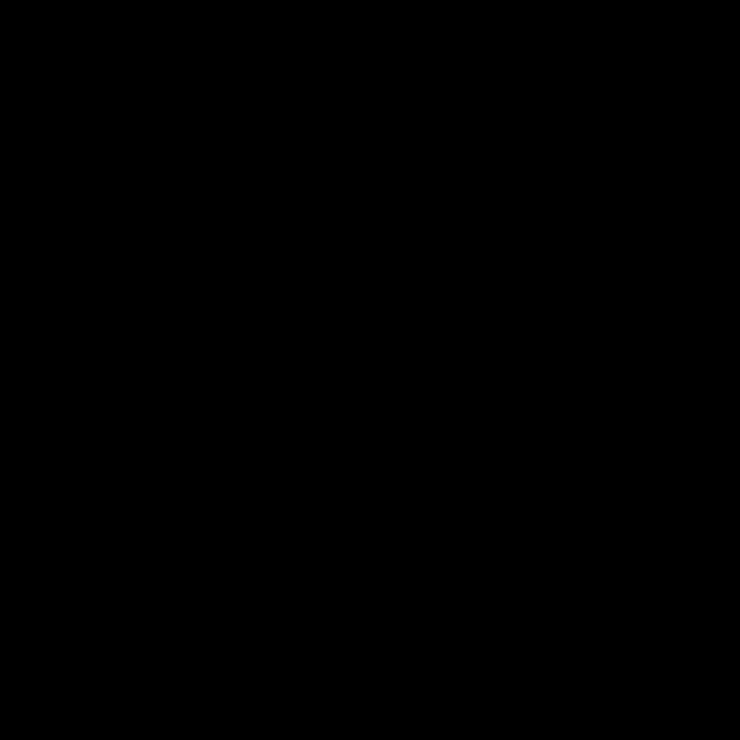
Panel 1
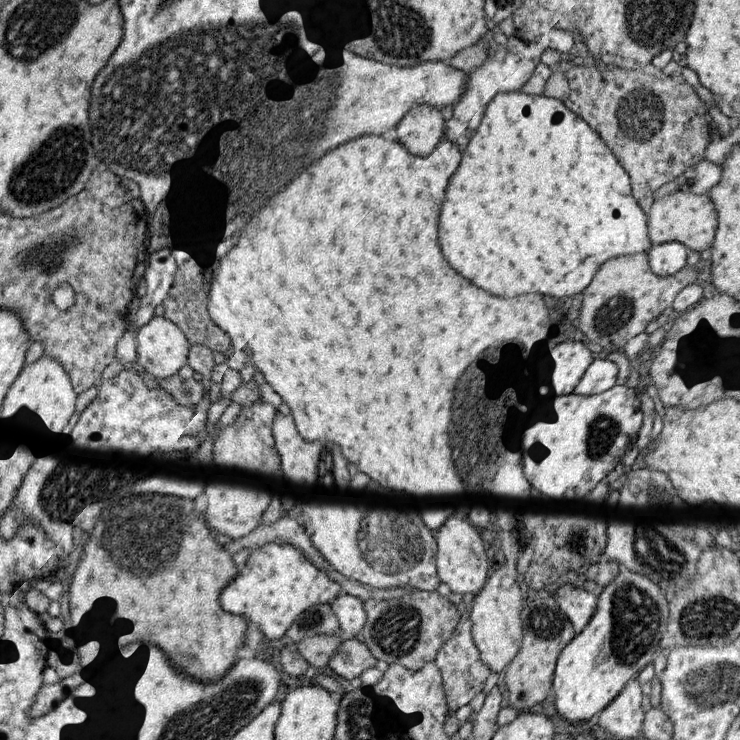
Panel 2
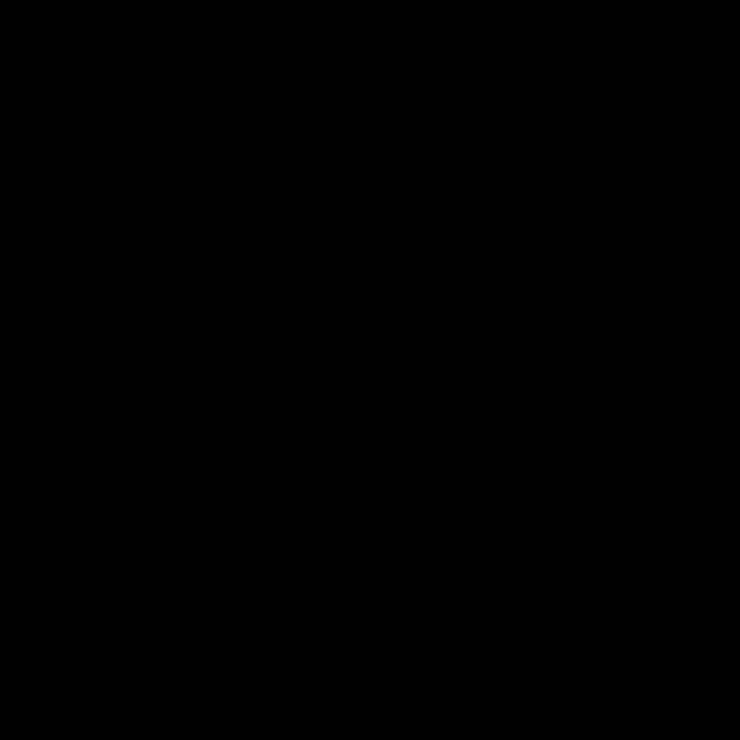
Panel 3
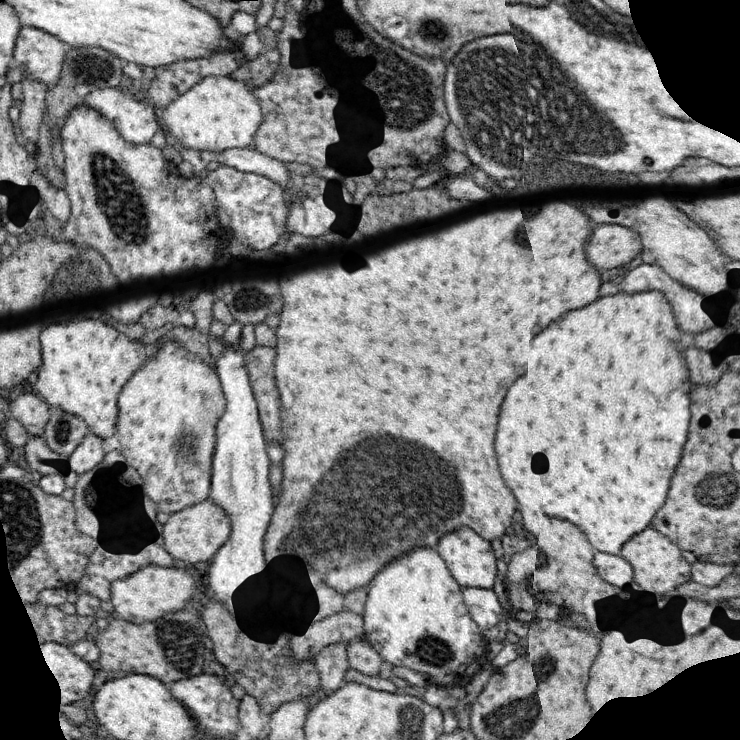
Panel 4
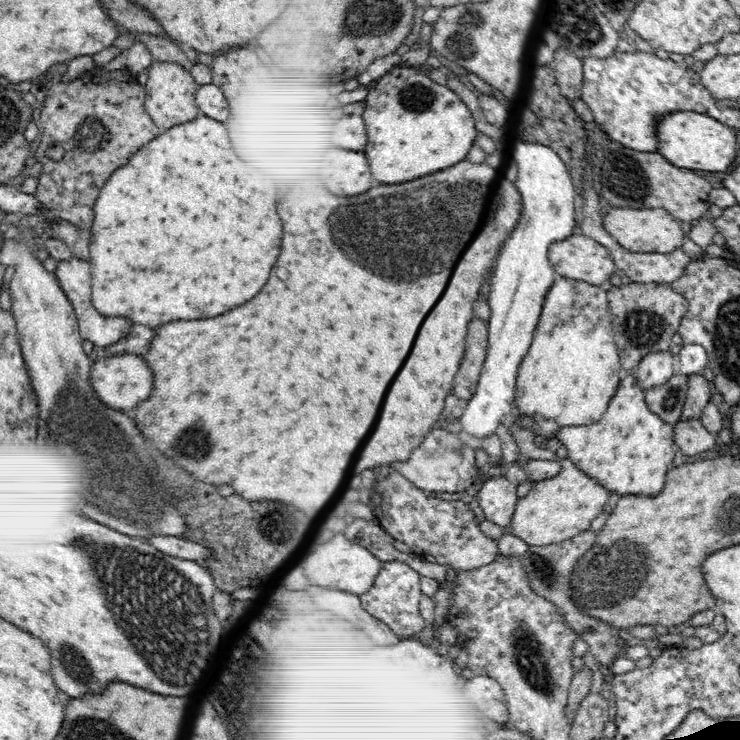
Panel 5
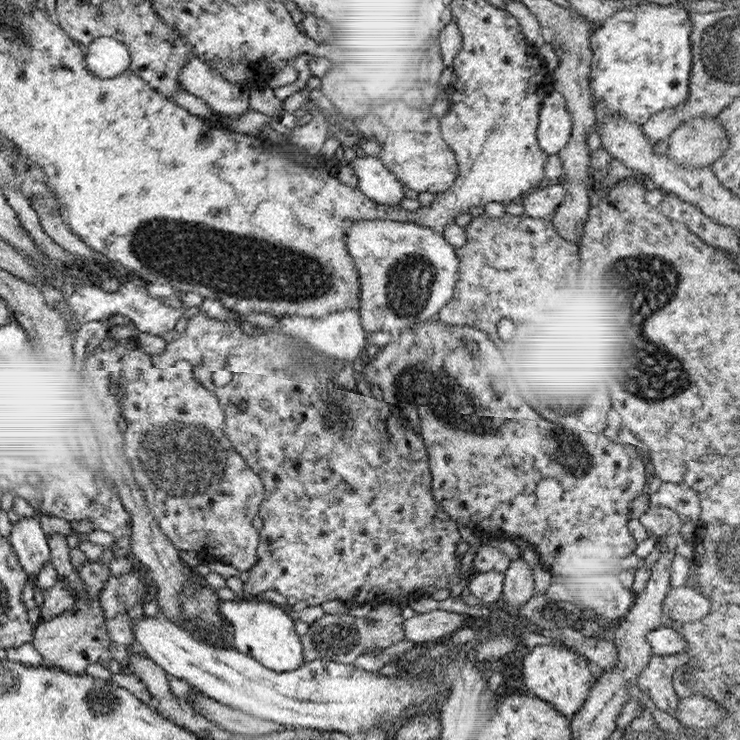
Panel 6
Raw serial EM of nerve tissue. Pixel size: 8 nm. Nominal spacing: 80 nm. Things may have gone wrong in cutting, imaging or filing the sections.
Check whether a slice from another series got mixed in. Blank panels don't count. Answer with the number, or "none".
6

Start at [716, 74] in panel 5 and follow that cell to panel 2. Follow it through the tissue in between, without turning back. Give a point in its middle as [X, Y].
[622, 717]

